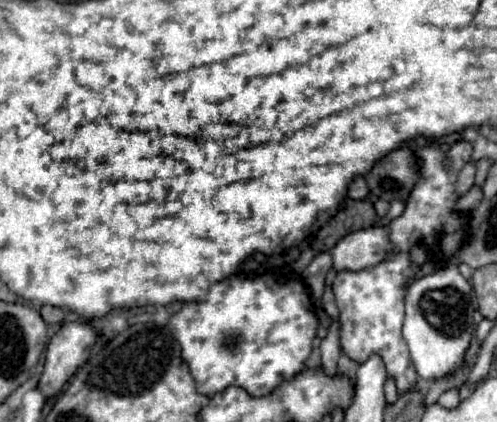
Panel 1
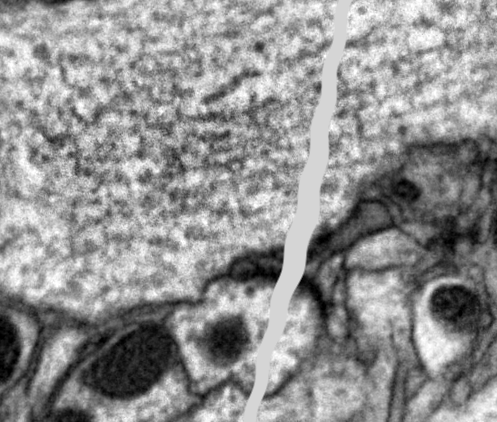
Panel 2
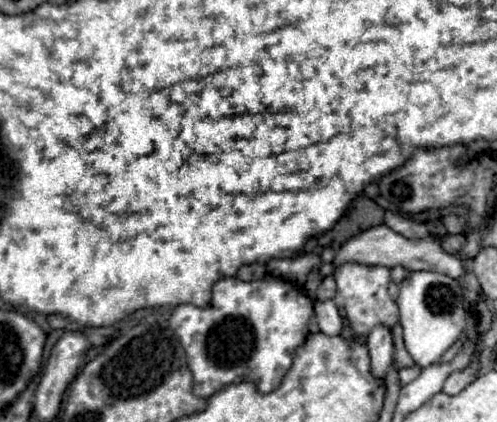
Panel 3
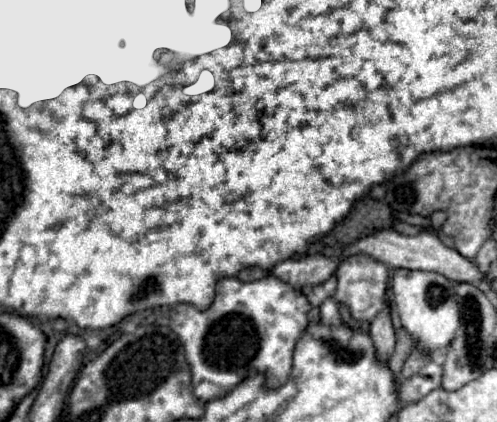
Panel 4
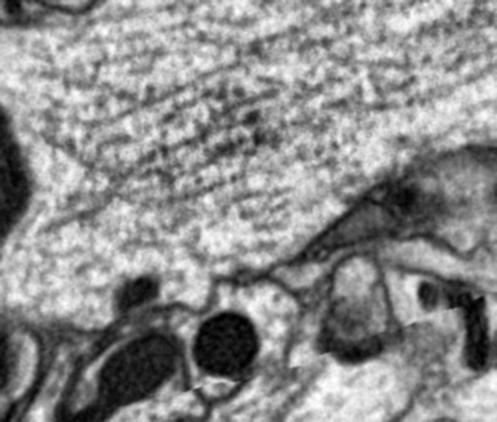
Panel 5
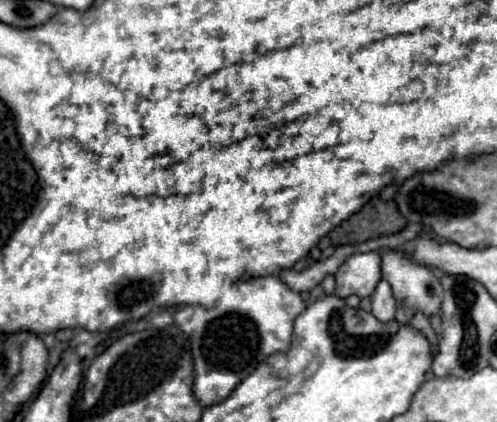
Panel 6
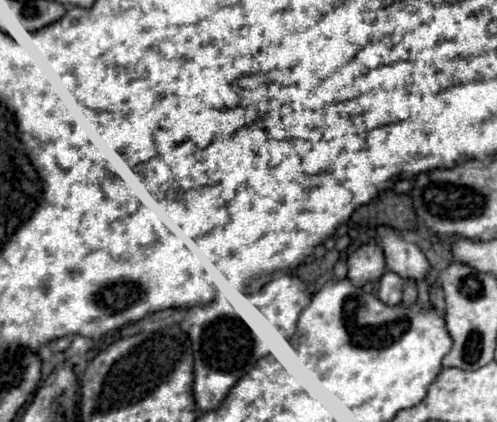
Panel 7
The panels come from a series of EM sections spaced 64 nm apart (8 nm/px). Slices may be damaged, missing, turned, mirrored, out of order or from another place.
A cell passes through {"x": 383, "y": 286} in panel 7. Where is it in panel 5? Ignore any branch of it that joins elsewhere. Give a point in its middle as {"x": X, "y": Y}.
{"x": 379, "y": 318}

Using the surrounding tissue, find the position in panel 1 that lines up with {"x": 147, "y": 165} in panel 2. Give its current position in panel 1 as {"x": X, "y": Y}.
{"x": 155, "y": 166}

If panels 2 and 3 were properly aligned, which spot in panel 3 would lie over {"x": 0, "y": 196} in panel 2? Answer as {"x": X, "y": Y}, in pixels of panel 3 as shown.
{"x": 5, "y": 197}

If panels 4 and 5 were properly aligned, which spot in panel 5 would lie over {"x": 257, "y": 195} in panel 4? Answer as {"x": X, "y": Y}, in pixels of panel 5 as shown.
{"x": 252, "y": 197}

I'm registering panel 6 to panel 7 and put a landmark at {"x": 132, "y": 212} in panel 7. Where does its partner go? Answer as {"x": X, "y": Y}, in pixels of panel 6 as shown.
{"x": 135, "y": 209}

